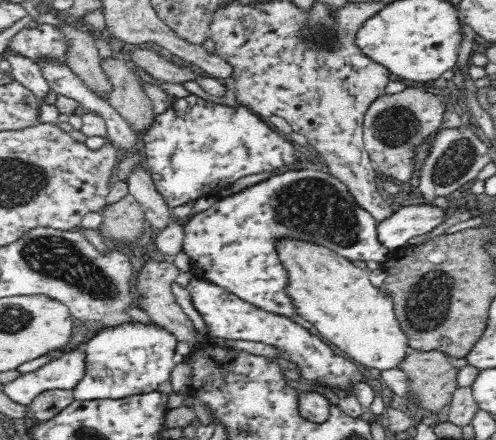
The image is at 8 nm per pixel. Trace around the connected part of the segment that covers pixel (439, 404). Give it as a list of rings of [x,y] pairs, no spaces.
[[[442,350],[415,352],[399,366],[408,373],[419,396],[420,408],[438,412],[450,404],[459,386],[460,369],[450,364],[450,354]]]

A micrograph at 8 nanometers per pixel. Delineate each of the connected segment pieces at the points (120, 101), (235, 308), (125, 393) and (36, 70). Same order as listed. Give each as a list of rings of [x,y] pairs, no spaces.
[[[108,58],[103,61],[103,69],[113,82],[114,90],[109,103],[141,134],[148,132],[157,114],[148,94],[144,92],[140,79],[132,67],[124,60]]]
[[[192,278],[187,284],[187,289],[191,293],[195,308],[209,326],[210,331],[208,333],[232,340],[250,341],[274,347],[276,356],[284,358],[296,366],[300,382],[310,388],[310,390],[302,391],[294,389],[296,391],[296,409],[298,409],[300,417],[307,421],[326,422],[332,410],[333,405],[330,400],[326,398],[326,394],[318,392],[318,388],[330,390],[330,392],[342,390],[342,392],[355,395],[355,388],[359,384],[364,383],[364,385],[370,386],[370,384],[366,384],[366,381],[370,379],[372,372],[350,358],[346,359],[336,354],[328,344],[324,344],[324,340],[314,336],[310,330],[296,324],[294,320],[262,311],[241,301],[234,294],[226,292],[226,289],[202,279]]]
[[[141,323],[126,324],[94,335],[83,351],[84,374],[73,388],[75,400],[119,399],[158,390],[158,386],[169,380],[174,370],[176,343],[171,332]]]
[[[7,49],[4,53],[11,64],[10,73],[13,75],[13,79],[31,90],[34,96],[39,98],[40,102],[48,102],[53,89],[48,84],[41,68],[26,57],[18,57],[18,55],[8,53]]]

